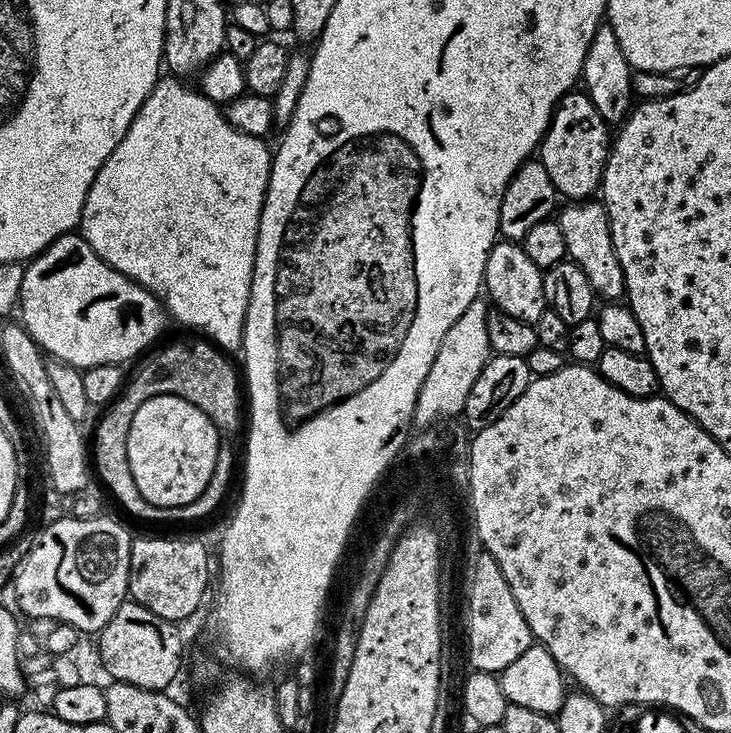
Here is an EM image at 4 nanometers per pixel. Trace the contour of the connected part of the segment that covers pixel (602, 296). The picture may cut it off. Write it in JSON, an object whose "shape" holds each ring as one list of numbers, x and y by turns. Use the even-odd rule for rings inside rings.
{"shape":[[592,198,583,202,568,202,559,209,558,219,562,234,566,234,567,259,573,264,579,264,586,278,590,278,590,286,601,301,619,301,625,295,624,275,618,254,614,250,607,208]]}

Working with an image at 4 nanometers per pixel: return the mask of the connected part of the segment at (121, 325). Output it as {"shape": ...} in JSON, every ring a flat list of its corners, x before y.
{"shape":[[79,234,60,236,46,251,27,261,21,293,28,292,40,300,19,301,24,329,51,359,79,370,135,361,157,343,166,321,166,309,155,294,98,258]]}

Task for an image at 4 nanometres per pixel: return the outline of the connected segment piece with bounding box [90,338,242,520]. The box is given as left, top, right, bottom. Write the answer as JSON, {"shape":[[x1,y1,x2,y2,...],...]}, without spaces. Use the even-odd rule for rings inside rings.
{"shape":[[204,338,196,339,200,340,176,340,173,344,166,345,165,348,157,347,155,350,149,351,135,365,137,368,133,372,130,372,124,387,120,390,119,396,103,409,104,417,96,424,96,437,93,438,92,442,90,440,90,464,94,469,95,479,97,476,104,483,105,490,120,503,121,510,129,512,136,520,148,520,151,516,154,516,152,504,146,502,146,498,142,498,142,494,134,486,134,478,130,474,128,455,126,454,126,442,128,441,130,422,138,410,138,406,142,406,142,402,146,402,155,396,169,395,173,390,182,390,184,400,194,406,198,406,198,410,202,410,207,414,217,427,223,428,224,425,232,424,239,416,240,419,242,416,242,392,241,389,240,392,236,389,236,380,238,384,237,369,236,372,232,369,231,362,224,357,227,355,217,345]]}

